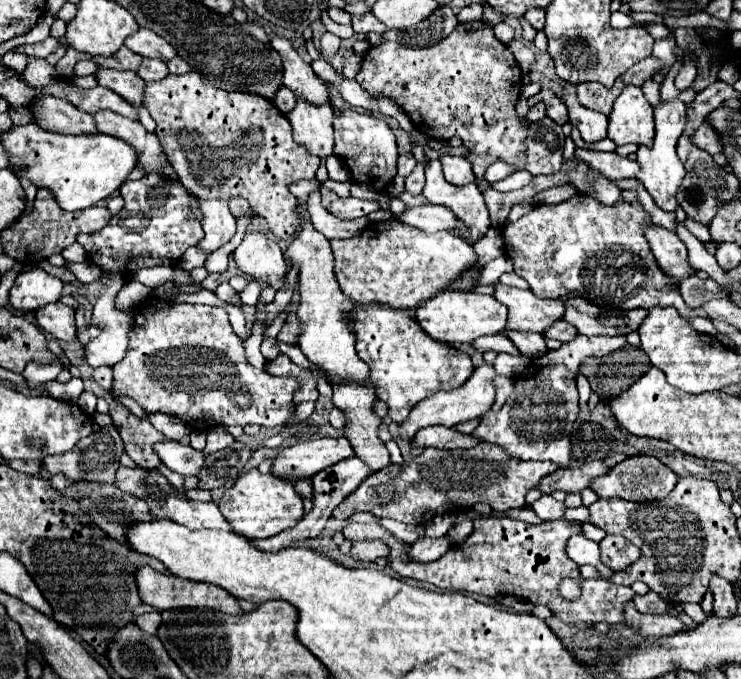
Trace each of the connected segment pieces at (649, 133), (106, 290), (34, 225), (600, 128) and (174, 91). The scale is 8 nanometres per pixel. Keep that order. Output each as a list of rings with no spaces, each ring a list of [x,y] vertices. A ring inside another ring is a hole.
[[[625,86],[621,96],[615,100],[609,114],[609,138],[621,144],[653,144],[653,106],[645,100],[639,86]]]
[[[103,273],[101,283],[103,285],[103,292],[97,298],[96,304],[93,307],[93,315],[91,325],[100,325],[103,332],[89,340],[85,346],[85,362],[95,368],[95,366],[113,366],[117,364],[123,356],[125,356],[125,348],[127,348],[127,330],[131,324],[131,312],[129,310],[117,310],[114,305],[116,294],[121,290],[125,284],[125,279],[120,274]]]
[[[39,188],[33,204],[33,212],[29,216],[23,216],[19,222],[15,222],[11,228],[1,232],[3,252],[11,258],[15,258],[21,264],[37,264],[47,260],[53,254],[59,254],[63,248],[75,242],[77,234],[81,232],[99,232],[105,228],[111,220],[111,212],[105,206],[89,206],[81,212],[65,212],[59,208],[55,196],[47,188]]]
[[[565,82],[563,84],[563,94],[561,94],[561,100],[565,102],[565,106],[569,110],[569,122],[579,128],[581,138],[587,144],[593,144],[593,142],[599,142],[599,140],[607,138],[607,116],[581,106],[579,100],[577,100],[577,90],[575,88],[577,88],[575,84]]]
[[[197,72],[169,74],[163,80],[145,84],[143,106],[157,122],[157,138],[175,168],[181,184],[197,198],[243,196],[263,216],[269,230],[279,240],[291,240],[299,228],[297,200],[291,196],[289,184],[301,178],[315,178],[320,158],[301,148],[291,136],[289,120],[267,98],[225,92],[207,84]],[[243,138],[243,150],[229,148]]]

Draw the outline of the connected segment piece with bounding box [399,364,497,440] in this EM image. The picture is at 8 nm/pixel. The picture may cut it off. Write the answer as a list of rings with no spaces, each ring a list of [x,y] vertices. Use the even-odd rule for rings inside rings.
[[[483,364],[479,368],[475,368],[473,376],[459,388],[449,390],[449,392],[437,392],[427,400],[421,400],[419,404],[415,404],[415,408],[411,410],[409,418],[401,424],[399,428],[399,436],[405,440],[411,440],[415,436],[417,430],[425,428],[425,426],[457,426],[459,422],[471,420],[471,418],[481,418],[485,412],[491,410],[493,402],[495,402],[495,368],[493,364]]]

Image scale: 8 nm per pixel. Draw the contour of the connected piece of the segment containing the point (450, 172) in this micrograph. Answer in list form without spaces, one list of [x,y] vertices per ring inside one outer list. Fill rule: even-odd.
[[[441,154],[439,160],[443,164],[443,174],[445,174],[447,182],[461,186],[461,184],[469,184],[475,180],[473,170],[471,170],[471,162],[465,156]]]

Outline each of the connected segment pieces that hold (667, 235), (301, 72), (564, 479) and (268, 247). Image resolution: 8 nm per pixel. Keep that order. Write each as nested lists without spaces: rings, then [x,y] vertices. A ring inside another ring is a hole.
[[[645,224],[643,234],[645,234],[661,270],[667,276],[675,276],[675,278],[683,280],[693,272],[693,268],[687,262],[687,248],[675,232],[667,230],[663,226],[657,226],[657,224]]]
[[[275,36],[271,40],[271,46],[279,52],[283,60],[283,84],[287,88],[291,88],[297,96],[305,96],[305,100],[309,100],[311,104],[329,102],[331,96],[327,86],[315,76],[313,68],[297,54],[287,38]]]
[[[603,460],[587,462],[579,468],[565,468],[565,470],[559,468],[557,472],[553,472],[545,480],[541,480],[541,484],[537,488],[543,490],[543,494],[549,494],[553,490],[581,492],[581,490],[589,488],[595,478],[605,476],[609,470],[611,470],[611,466],[607,466]]]
[[[253,226],[233,252],[233,258],[241,272],[253,276],[255,280],[267,282],[275,290],[283,288],[287,264],[281,252],[281,244],[271,232],[263,232]]]

